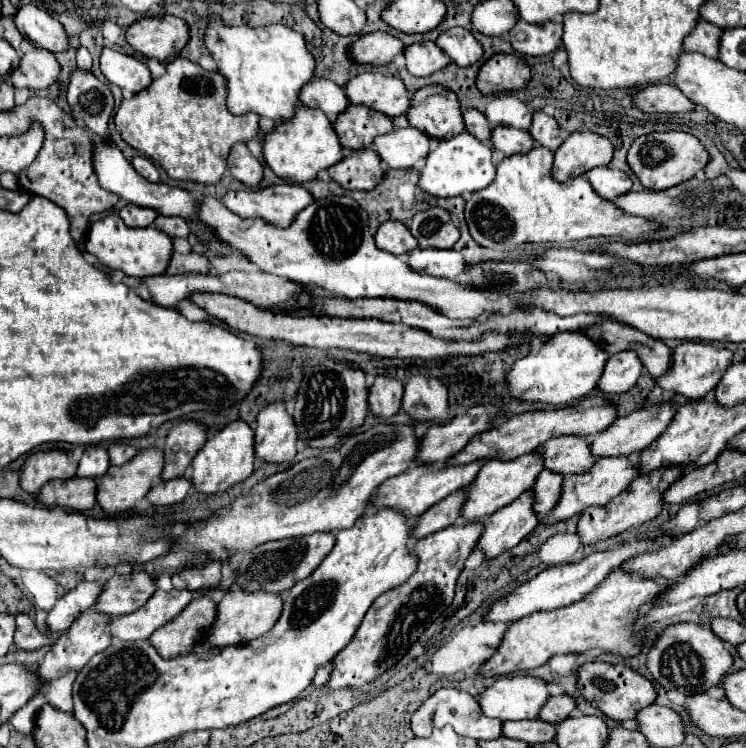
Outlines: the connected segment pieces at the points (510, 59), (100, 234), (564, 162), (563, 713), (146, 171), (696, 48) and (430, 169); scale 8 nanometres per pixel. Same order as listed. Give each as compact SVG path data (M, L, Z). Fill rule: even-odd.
M495 54L489 58L477 76L477 88L483 94L505 90L523 90L531 80L529 64L519 54Z
M105 214L101 220L91 224L91 230L85 238L85 248L93 256L97 256L99 262L105 264L107 268L123 270L127 276L135 278L147 278L165 274L165 268L173 254L173 240L155 226L127 228L119 214Z
M575 132L557 150L553 178L565 182L591 168L607 166L613 158L613 144L595 132Z
M561 694L561 696L551 696L549 702L543 706L539 718L551 724L559 724L563 720L567 720L577 708L575 698L571 698L569 694Z
M135 156L133 158L133 162L131 162L133 166L135 166L135 170L143 176L143 178L147 178L149 182L159 182L159 170L155 168L155 164L151 162L151 160L147 160L145 156Z
M701 20L697 24L697 30L693 30L693 34L689 38L685 38L683 50L685 52L699 52L699 54L705 54L709 58L719 58L721 34L723 34L721 28Z
M461 132L451 140L441 140L437 148L429 152L425 168L421 170L419 176L419 186L437 198L449 198L483 190L493 182L493 178L495 178L495 166L491 162L491 146L485 146L469 132Z

